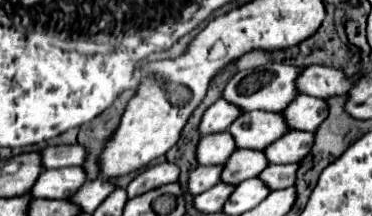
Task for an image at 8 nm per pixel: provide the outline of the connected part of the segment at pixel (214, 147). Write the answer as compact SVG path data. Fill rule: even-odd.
M229 131L211 133L199 141L197 161L199 165L223 165L235 149L237 145Z

